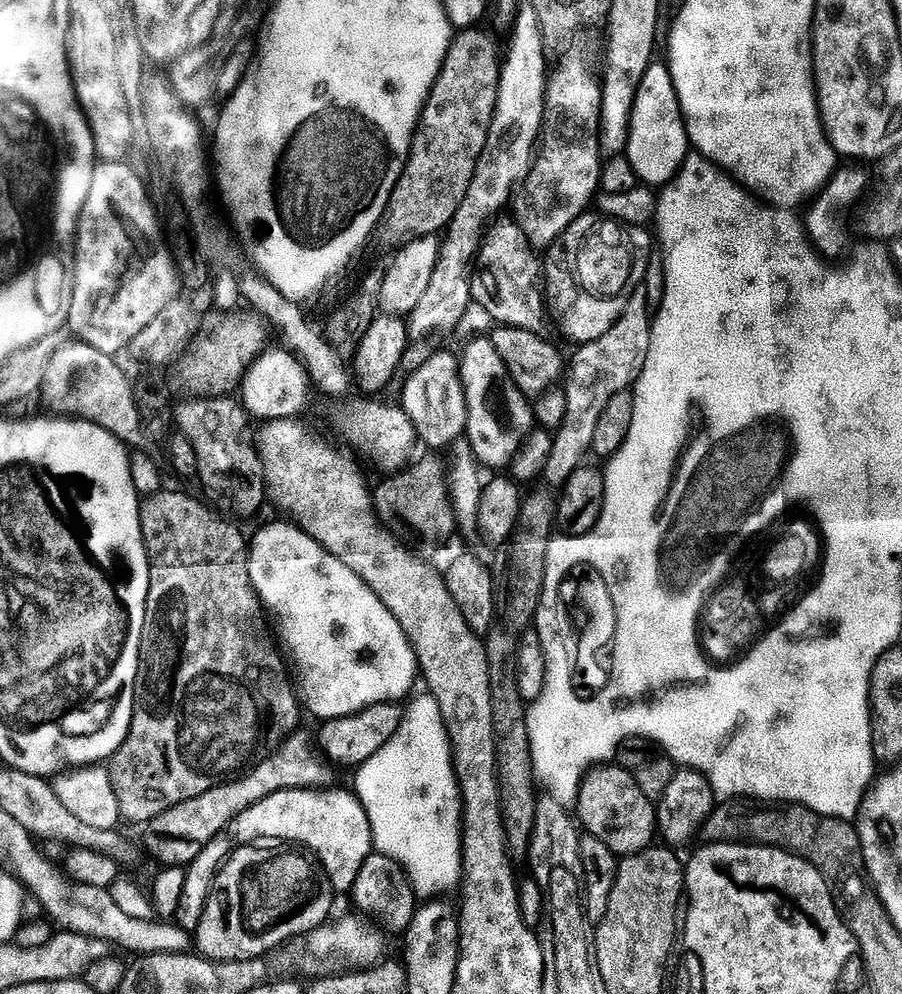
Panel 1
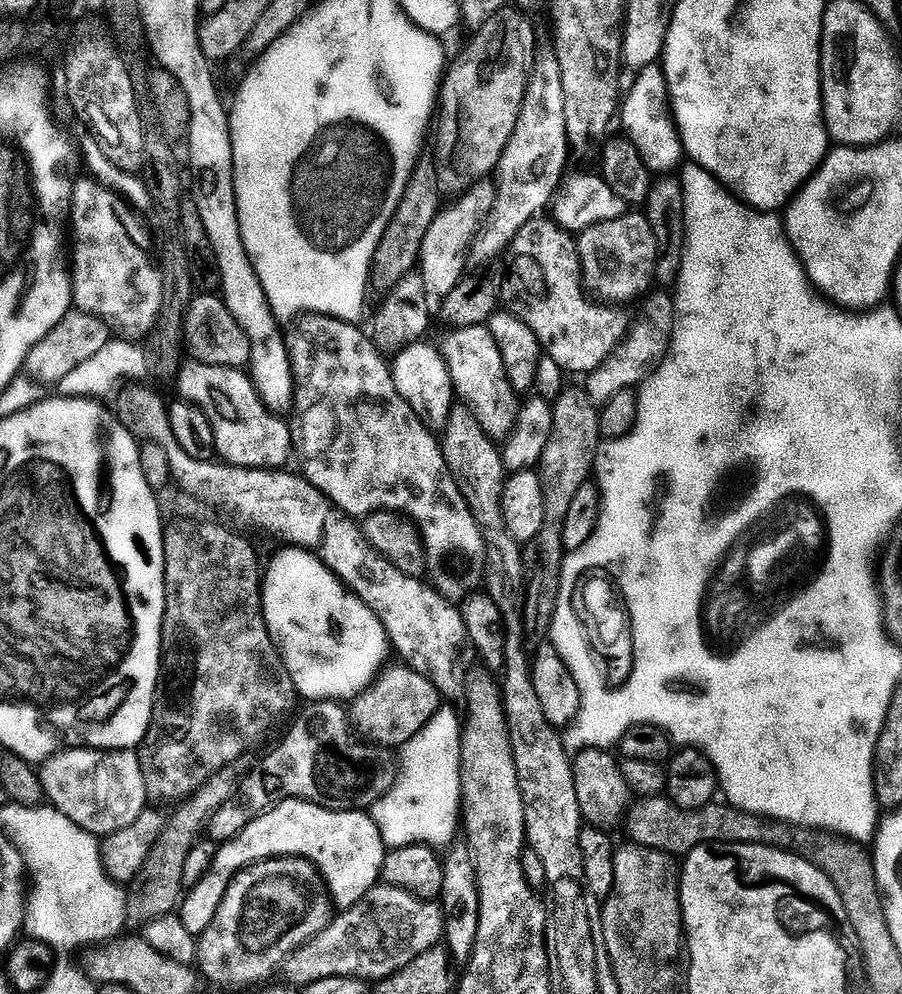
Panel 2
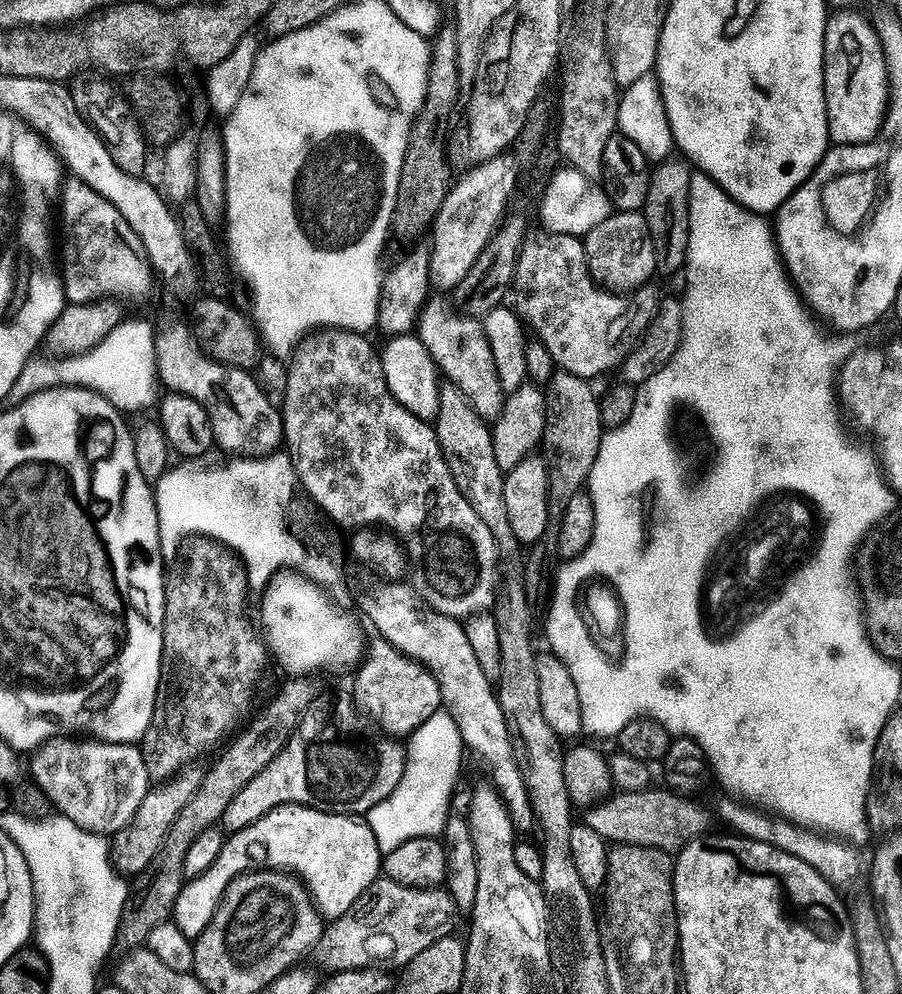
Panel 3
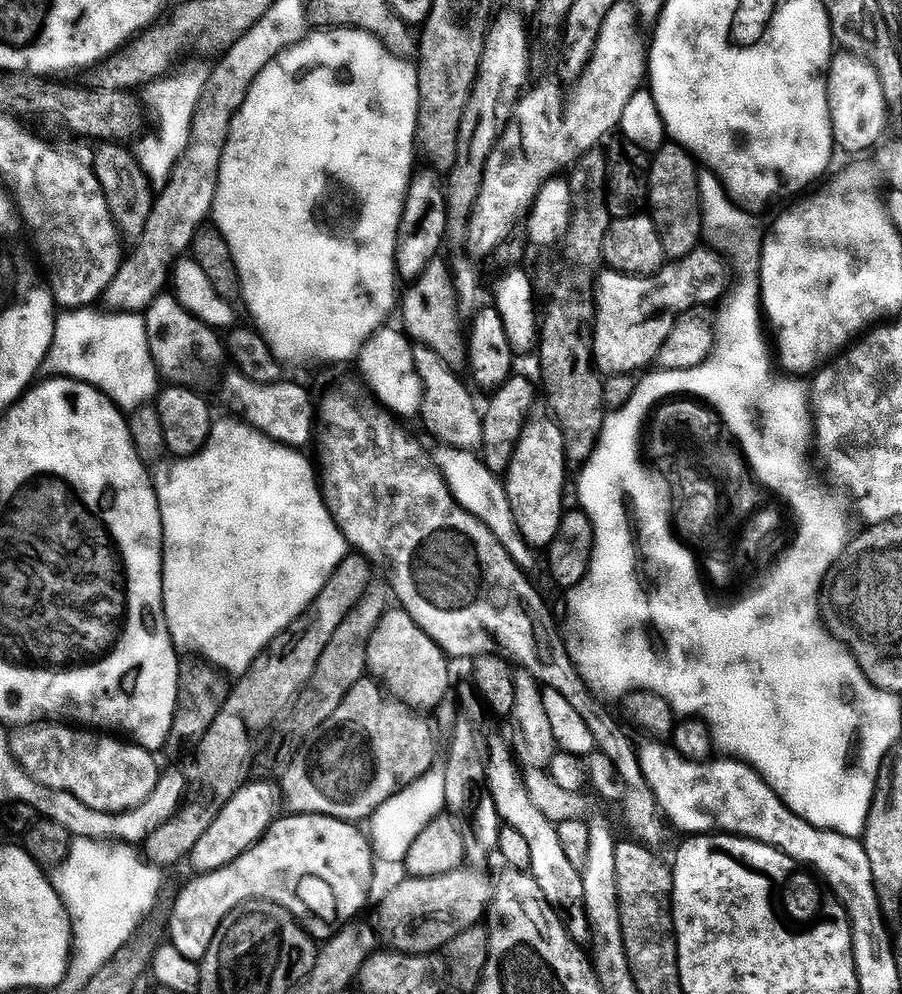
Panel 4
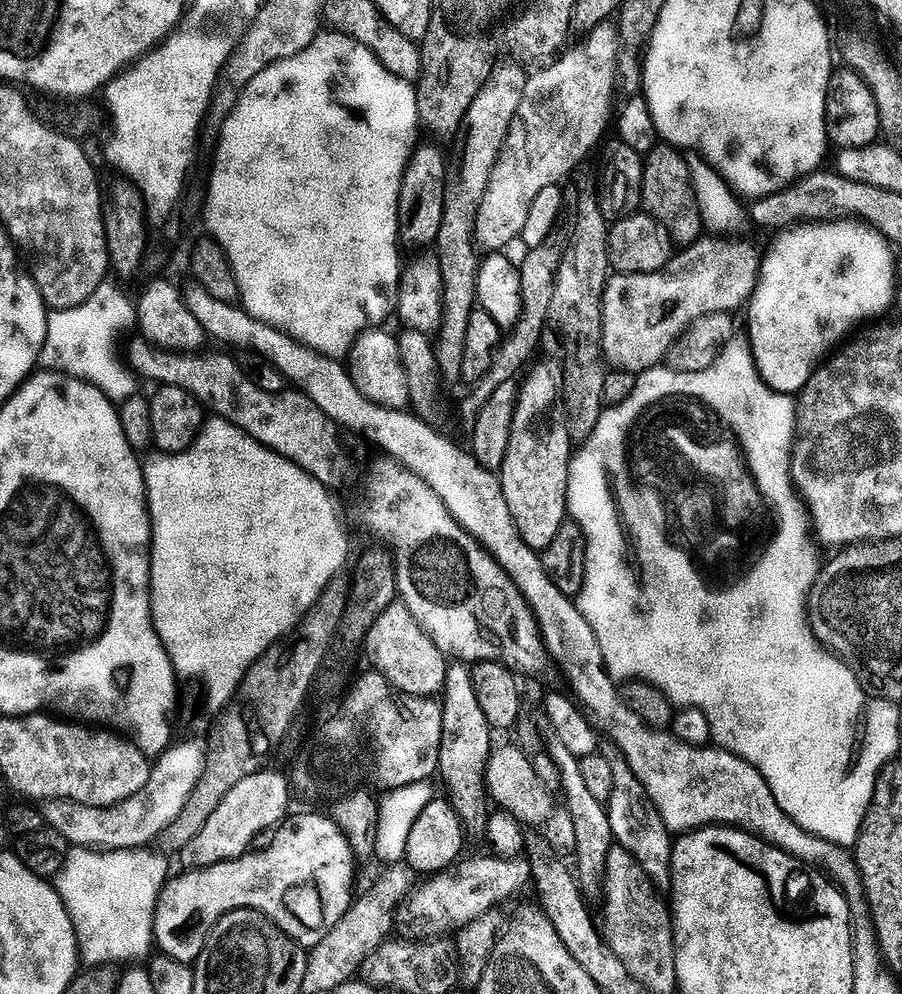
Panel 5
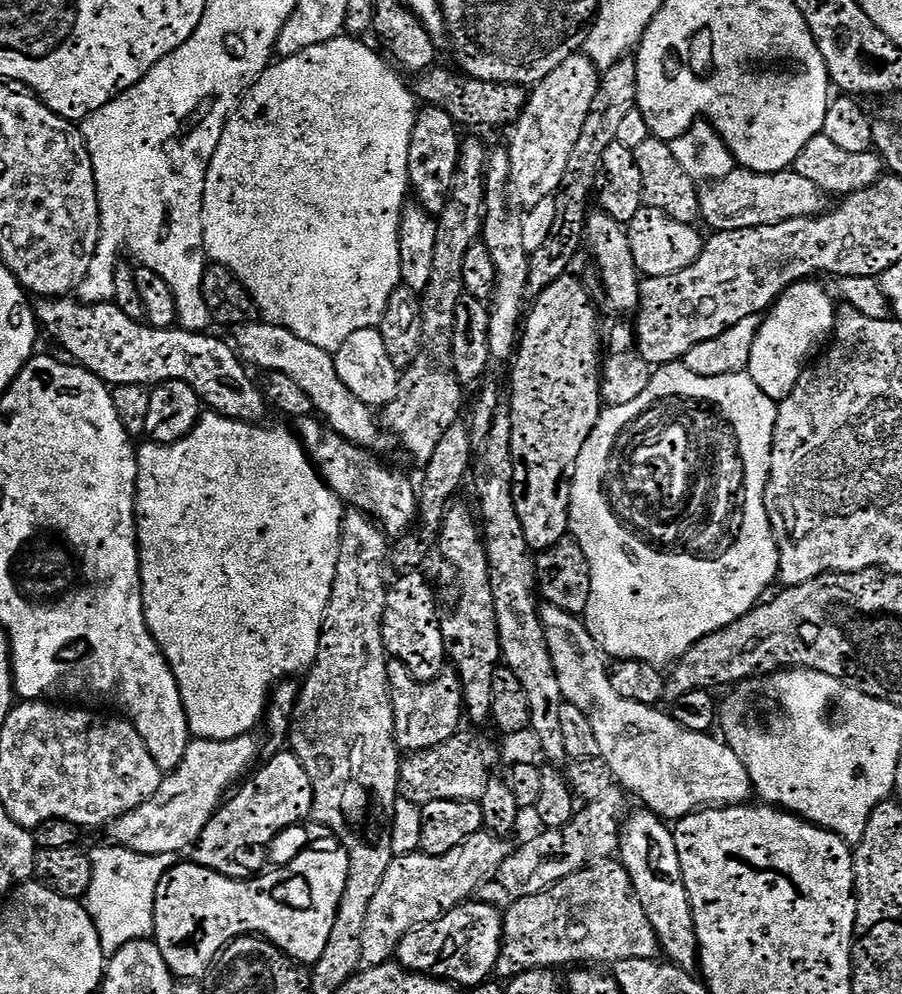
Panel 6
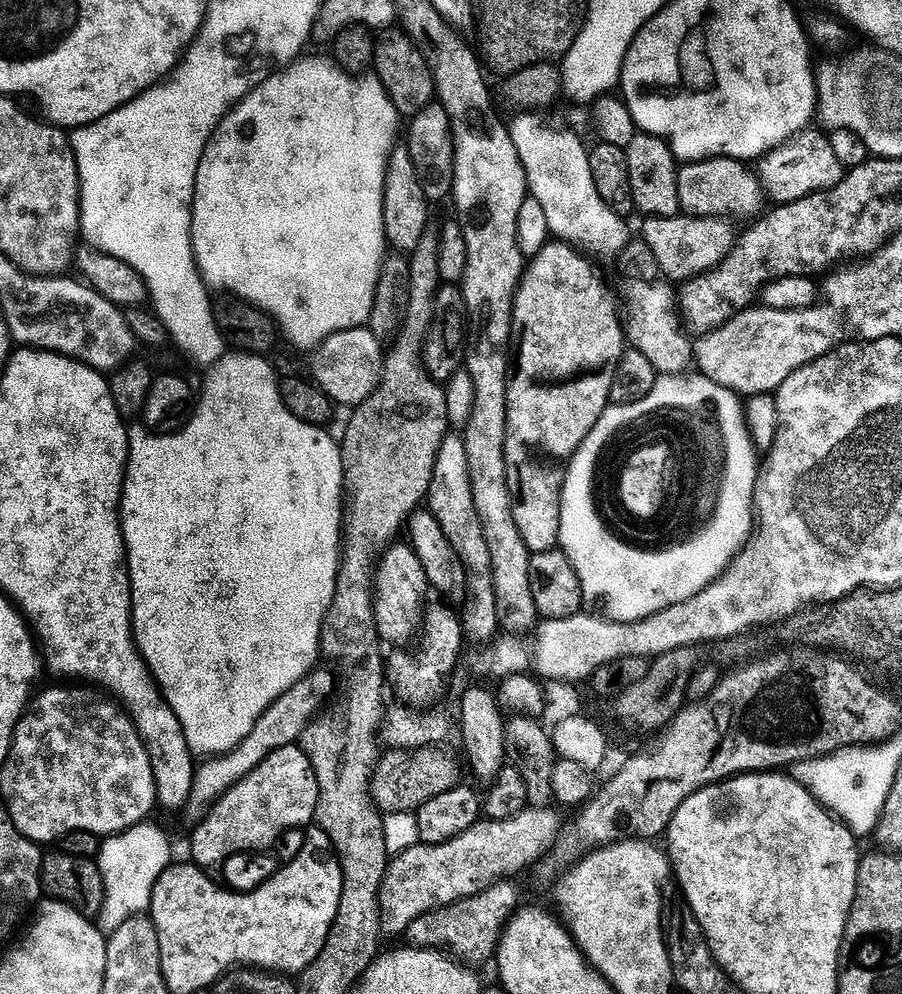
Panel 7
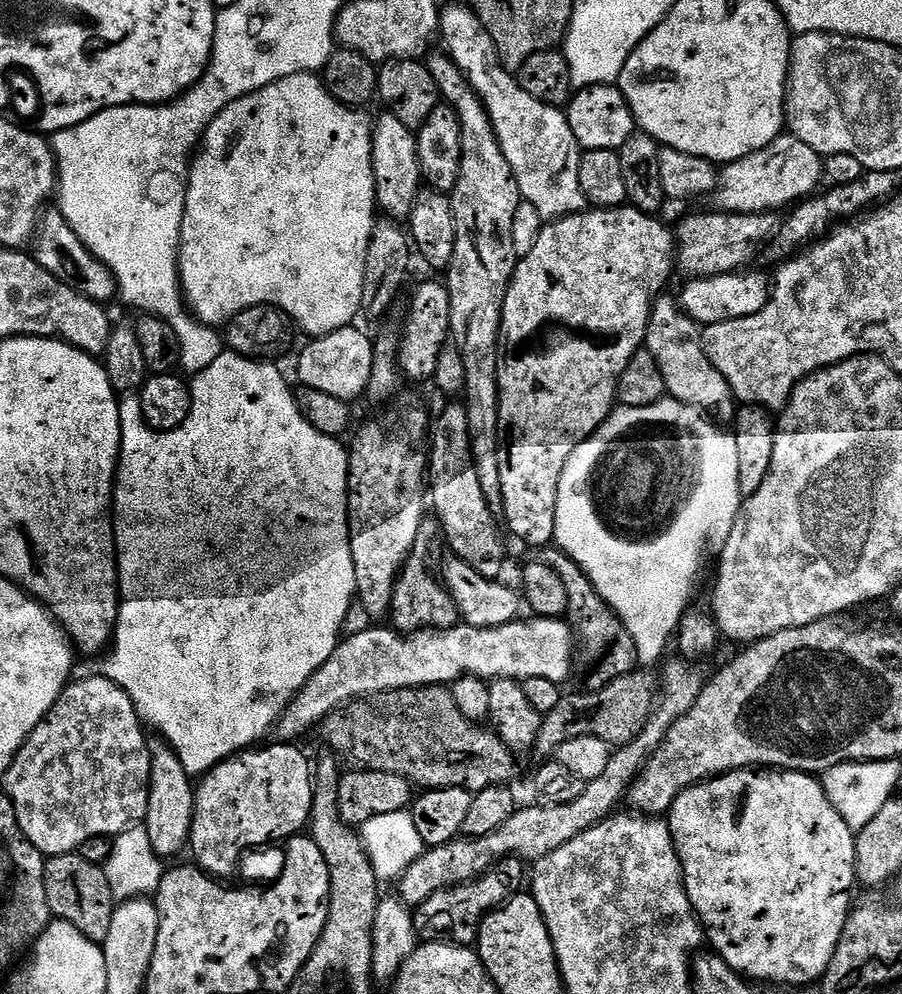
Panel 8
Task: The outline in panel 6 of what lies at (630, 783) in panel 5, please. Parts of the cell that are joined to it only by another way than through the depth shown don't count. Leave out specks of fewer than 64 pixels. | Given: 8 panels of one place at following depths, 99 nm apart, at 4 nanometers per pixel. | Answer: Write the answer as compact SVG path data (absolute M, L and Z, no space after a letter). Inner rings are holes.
M639 809L634 813L631 811L621 823L617 857L620 856L632 882L639 909L652 924L661 953L667 956L665 959L682 970L695 971L698 966L699 944L696 941L692 908L689 906L689 896L682 878L681 863L678 862L673 831L652 811Z

